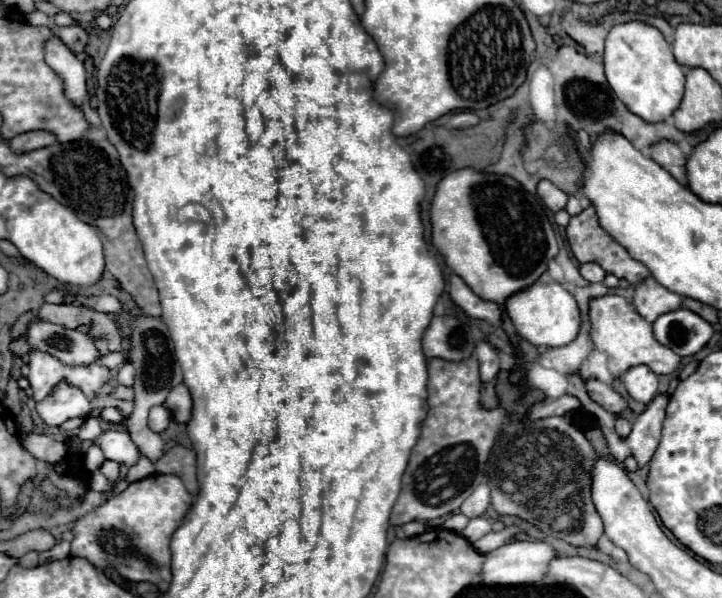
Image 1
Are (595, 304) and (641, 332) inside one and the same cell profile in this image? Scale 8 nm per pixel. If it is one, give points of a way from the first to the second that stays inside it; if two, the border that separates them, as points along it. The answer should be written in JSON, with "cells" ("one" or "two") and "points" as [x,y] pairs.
{"cells":"one","points":[[607,310],[636,330]]}

